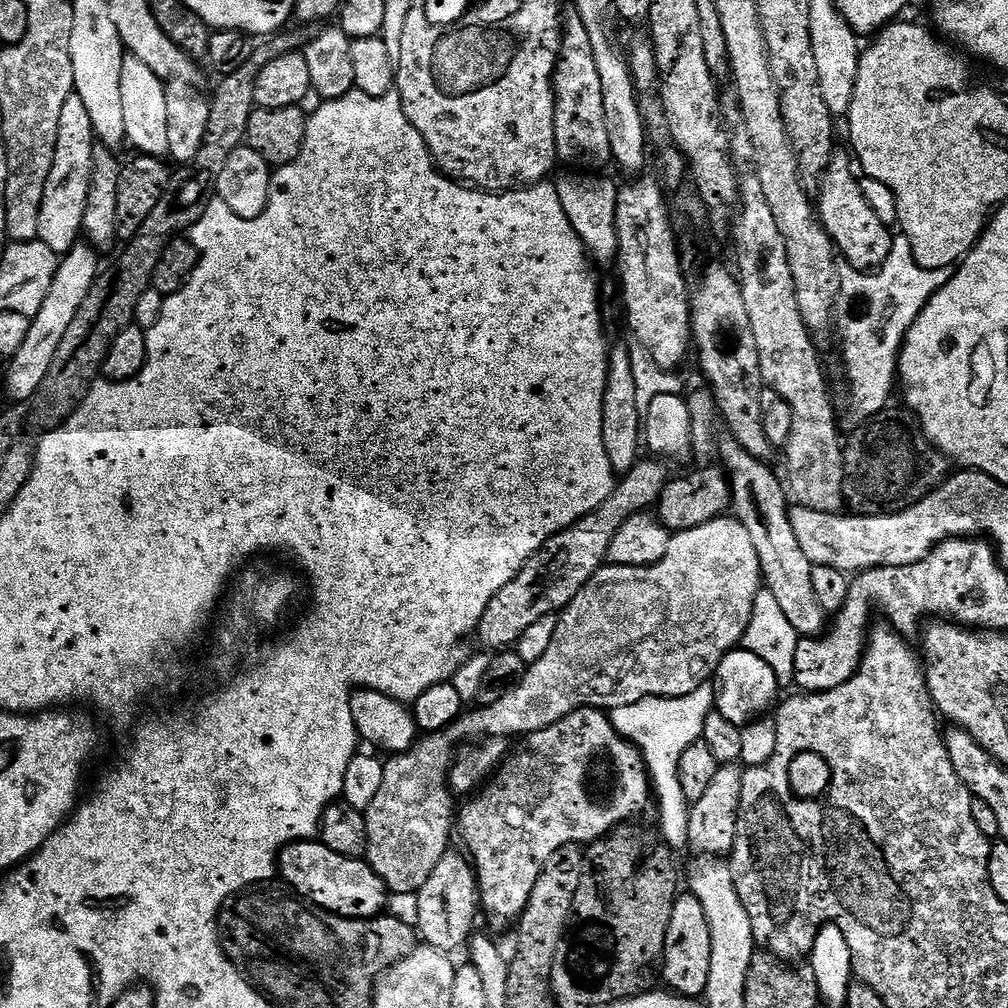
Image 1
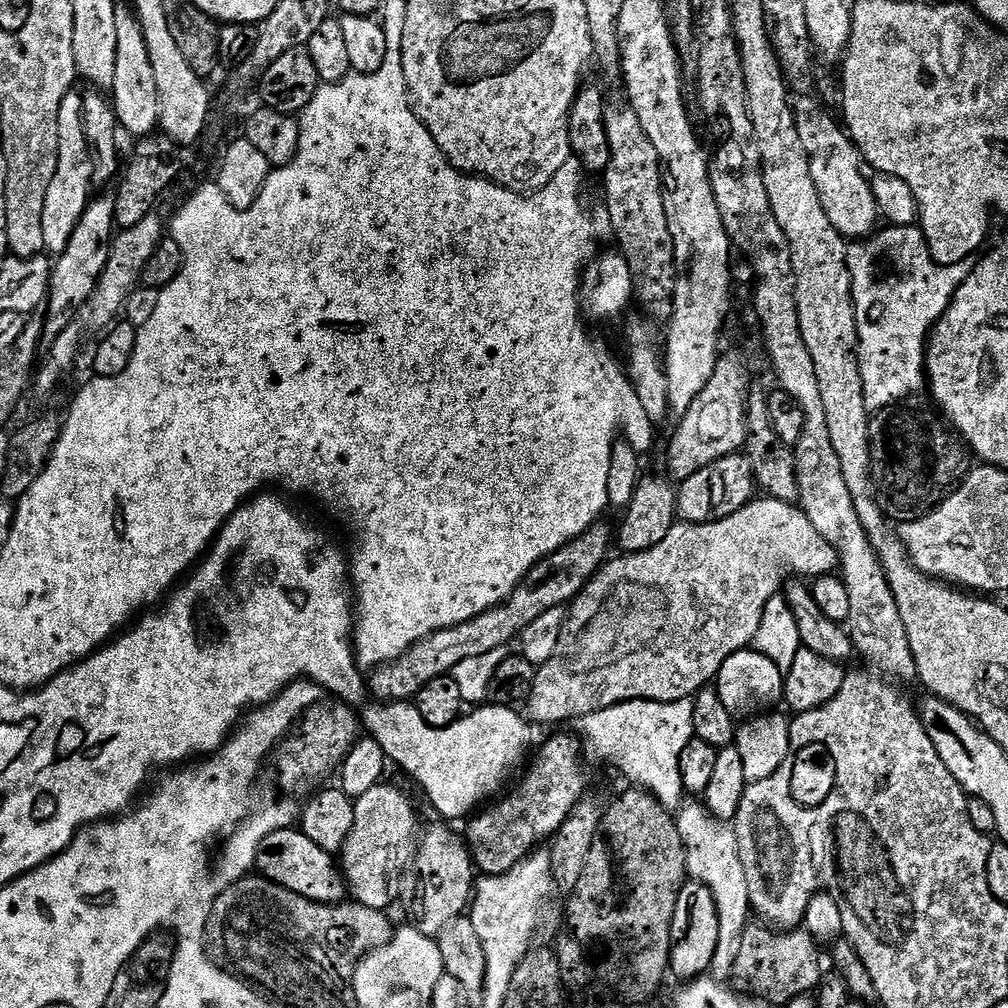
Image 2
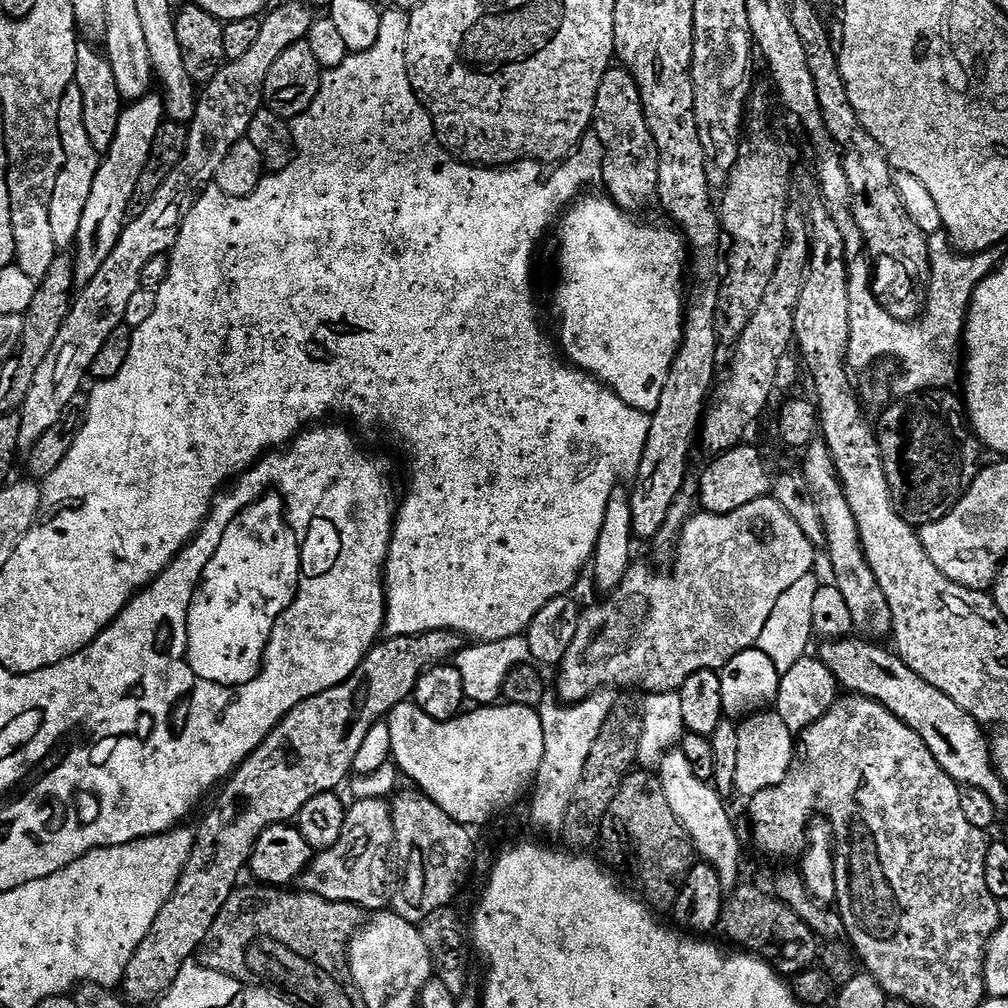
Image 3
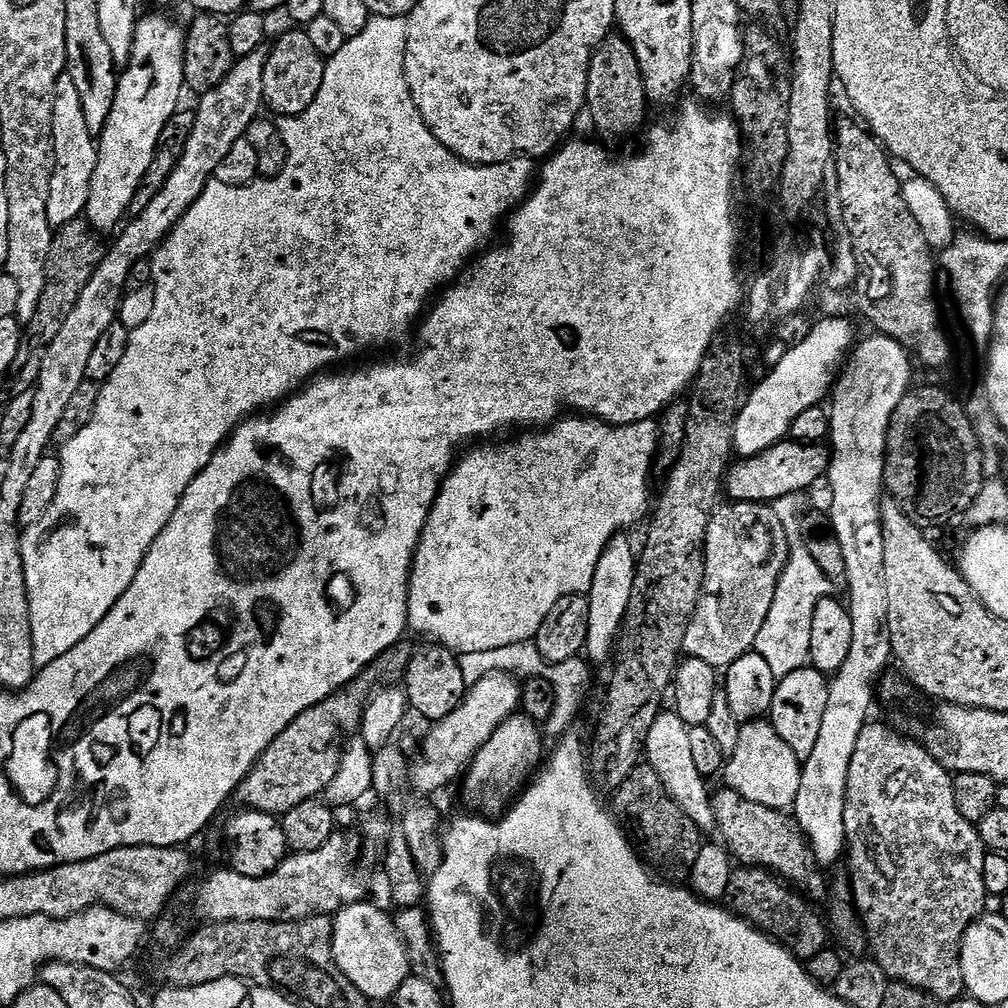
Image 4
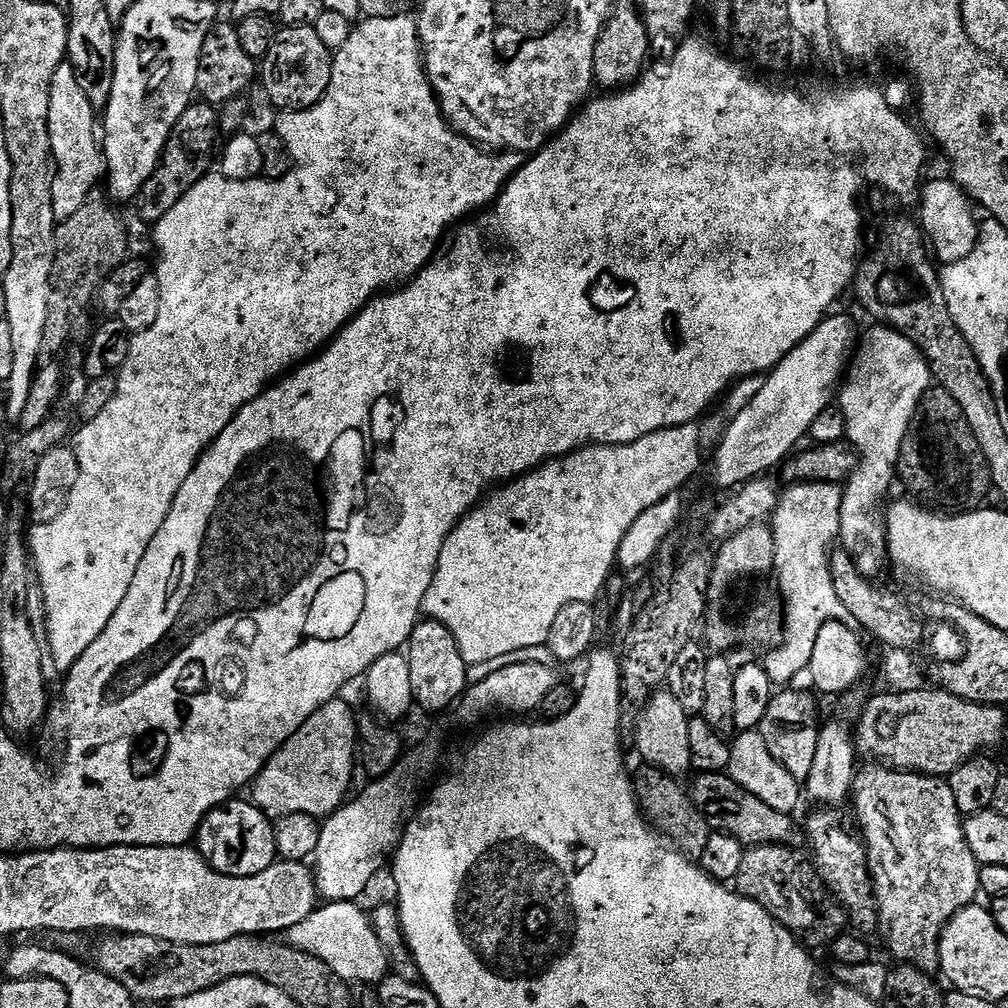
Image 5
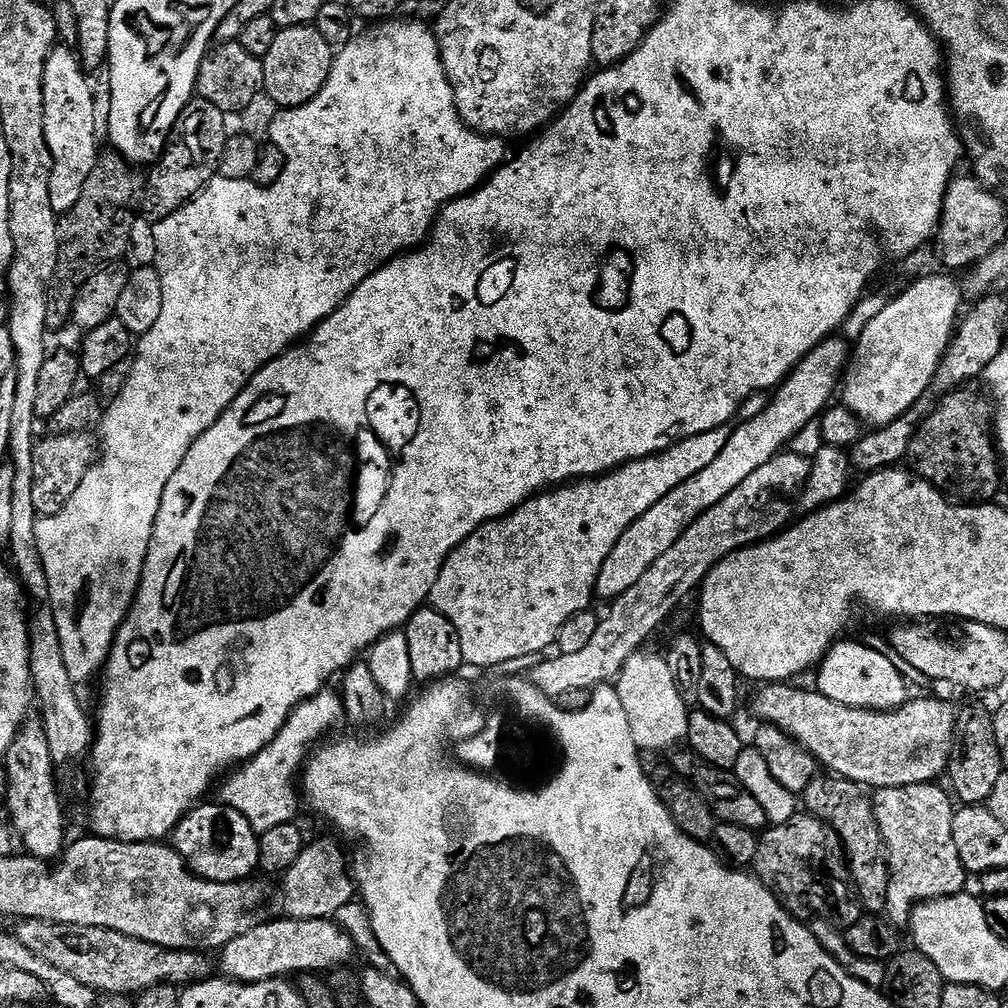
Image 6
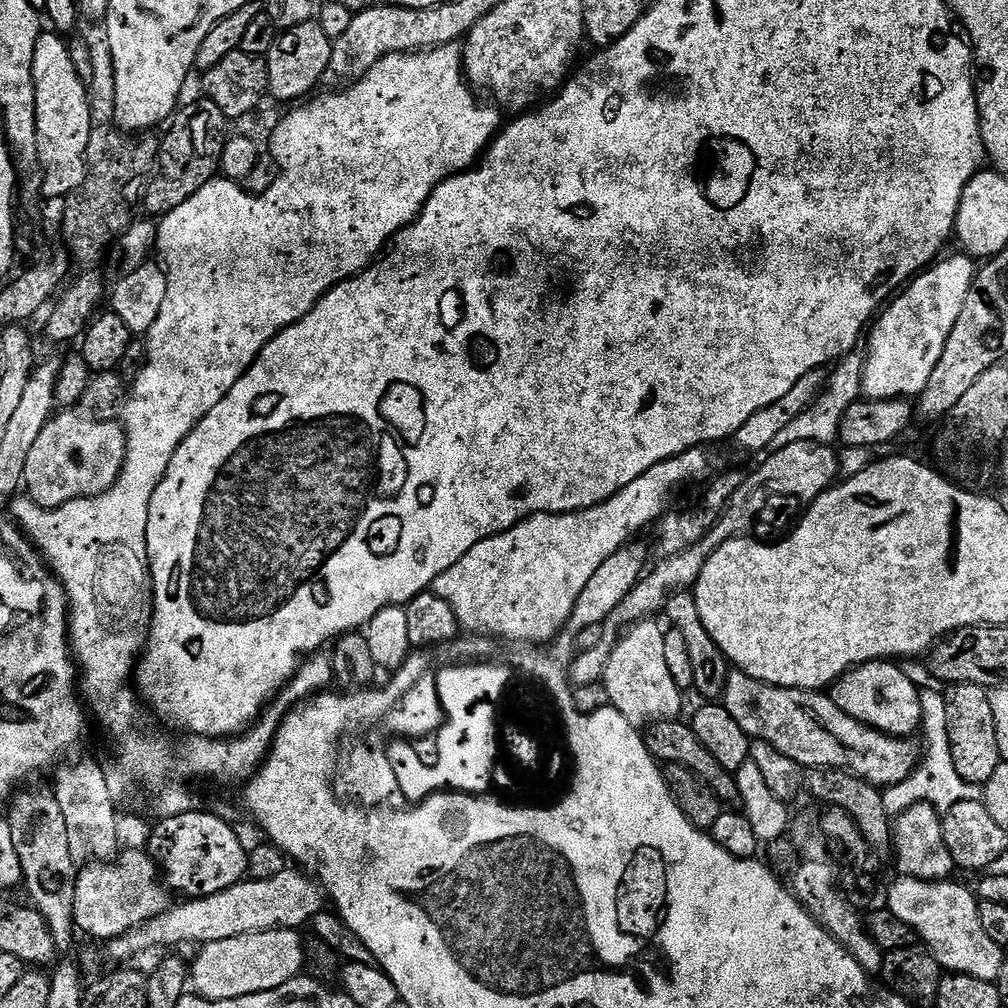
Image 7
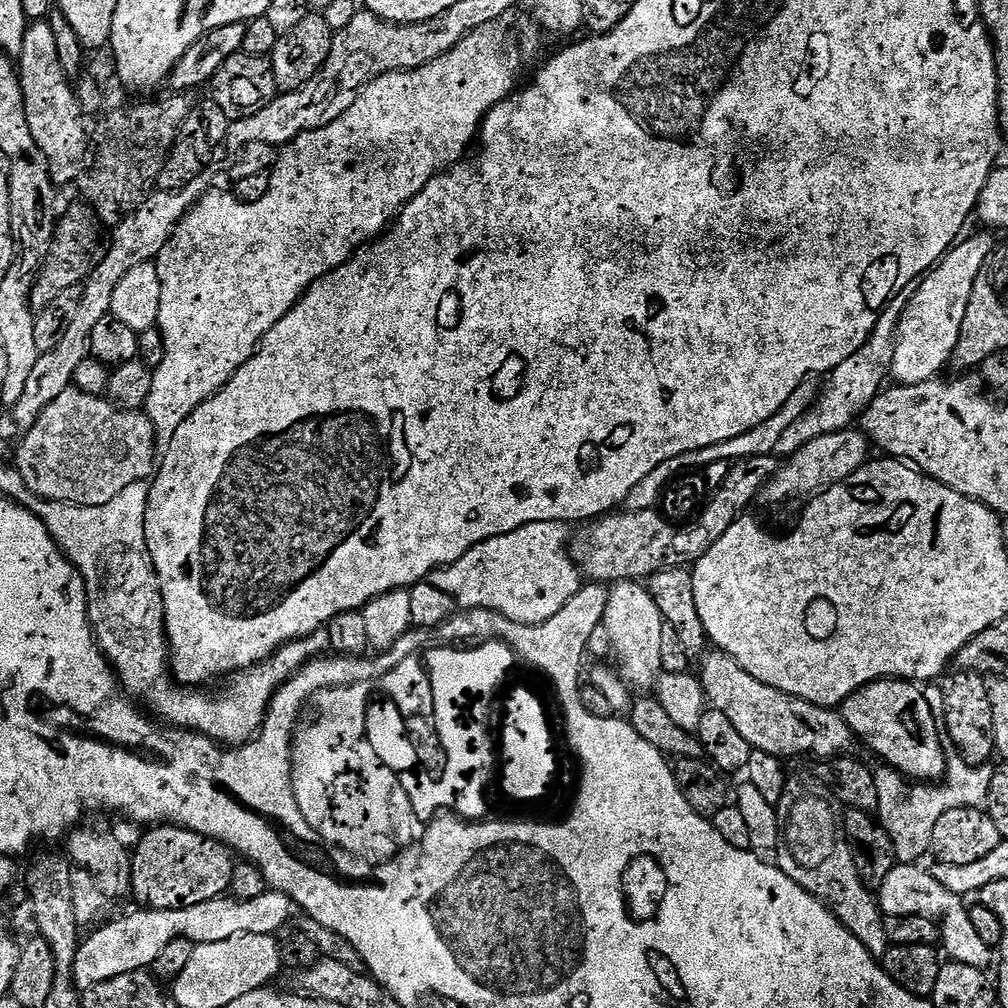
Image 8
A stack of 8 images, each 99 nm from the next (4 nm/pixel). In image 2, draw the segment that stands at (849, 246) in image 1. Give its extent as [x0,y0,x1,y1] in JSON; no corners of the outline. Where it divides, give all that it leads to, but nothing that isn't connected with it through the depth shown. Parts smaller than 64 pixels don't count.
[793,96,881,240]

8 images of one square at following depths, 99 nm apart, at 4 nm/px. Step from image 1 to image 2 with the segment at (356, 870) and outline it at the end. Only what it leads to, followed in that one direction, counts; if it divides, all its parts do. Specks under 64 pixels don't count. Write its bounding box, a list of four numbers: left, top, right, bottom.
[255,827,346,904]

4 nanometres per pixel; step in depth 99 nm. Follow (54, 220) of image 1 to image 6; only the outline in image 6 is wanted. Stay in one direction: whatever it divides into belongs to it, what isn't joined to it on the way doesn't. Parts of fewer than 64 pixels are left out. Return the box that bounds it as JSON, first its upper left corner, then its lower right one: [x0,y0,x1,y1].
[44,47,98,214]

